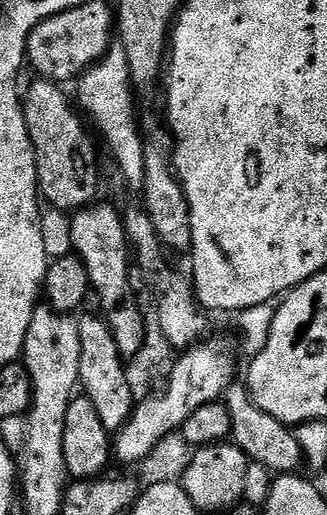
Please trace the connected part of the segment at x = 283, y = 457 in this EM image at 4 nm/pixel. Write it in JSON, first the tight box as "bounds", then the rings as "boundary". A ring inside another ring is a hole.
{"bounds":[224,382,303,475],"boundary":[[[235,382],[226,390],[224,405],[229,413],[231,439],[235,446],[243,451],[250,462],[264,464],[275,475],[293,474],[303,465],[302,449],[298,444],[298,435],[286,423],[268,416],[250,401],[250,391],[245,385]]]}

